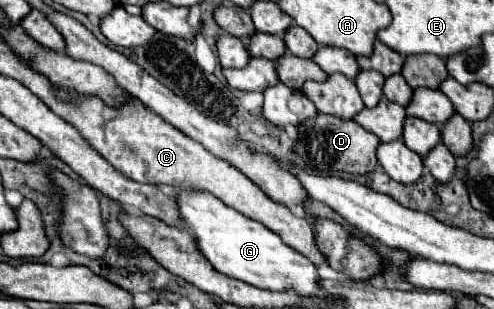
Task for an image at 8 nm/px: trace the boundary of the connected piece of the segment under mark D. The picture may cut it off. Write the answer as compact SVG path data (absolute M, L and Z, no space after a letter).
M319 113L297 127L299 139L293 143L293 153L297 153L303 163L313 171L313 175L331 175L345 171L351 175L367 175L377 167L377 145L381 143L373 133L365 131L359 123L351 119L337 119L335 115Z

